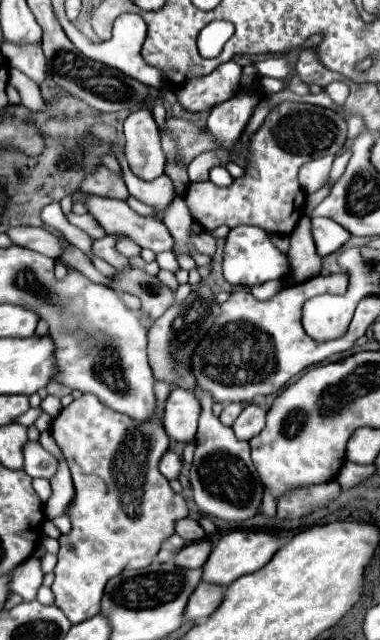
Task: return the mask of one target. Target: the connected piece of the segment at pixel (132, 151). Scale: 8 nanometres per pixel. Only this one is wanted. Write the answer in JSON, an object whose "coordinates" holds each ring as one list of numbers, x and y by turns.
{"coordinates":[[150,100,124,120,126,160,130,170,142,180,154,180,164,174,164,152,160,148,160,130,154,122]]}

